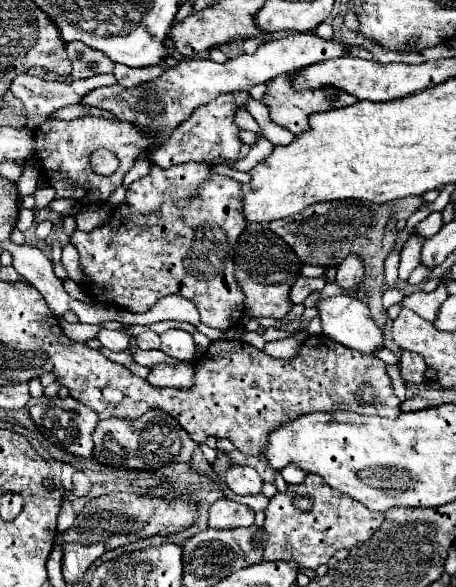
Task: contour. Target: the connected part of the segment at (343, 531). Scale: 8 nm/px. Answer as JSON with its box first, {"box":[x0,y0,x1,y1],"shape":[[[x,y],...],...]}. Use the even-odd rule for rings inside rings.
{"box":[263,476,384,570],"shape":[[[308,476],[302,484],[288,485],[286,492],[278,492],[269,500],[263,525],[268,534],[268,544],[264,550],[264,560],[290,560],[298,562],[300,568],[316,570],[320,564],[328,564],[328,560],[334,556],[334,552],[346,548],[350,550],[356,544],[366,542],[382,524],[384,514],[370,512],[366,506],[350,498],[348,494],[342,494],[318,476]],[[296,496],[306,496],[312,500],[312,508],[306,512],[298,512],[294,508]]]}

